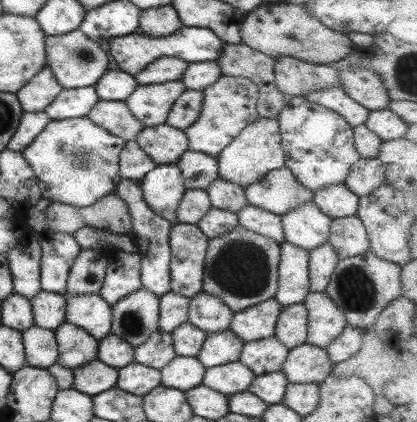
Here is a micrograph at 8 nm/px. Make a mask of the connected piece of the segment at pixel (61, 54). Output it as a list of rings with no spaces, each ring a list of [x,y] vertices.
[[[75,29],[59,36],[46,36],[45,62],[63,89],[93,87],[107,68],[107,57],[99,45]]]

